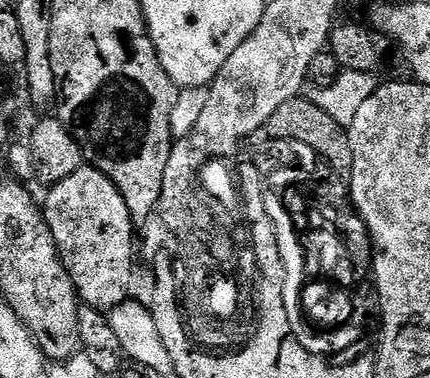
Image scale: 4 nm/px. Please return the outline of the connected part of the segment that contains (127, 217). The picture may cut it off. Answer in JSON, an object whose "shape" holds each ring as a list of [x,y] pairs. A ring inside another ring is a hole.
{"shape":[[[85,163],[76,171],[72,171],[72,175],[68,175],[68,179],[60,179],[60,183],[49,186],[47,193],[50,194],[46,197],[46,205],[44,201],[46,225],[52,231],[52,239],[56,243],[60,259],[72,279],[74,289],[78,292],[79,302],[93,309],[98,309],[102,313],[109,314],[110,310],[120,307],[120,303],[124,303],[131,296],[130,280],[134,277],[134,245],[136,249],[136,239],[134,243],[134,228],[136,228],[136,222],[128,211],[128,203],[124,203],[124,195],[120,195],[116,183],[112,183],[112,179],[108,179],[108,175],[104,175],[100,170],[94,169],[91,165]]]}

